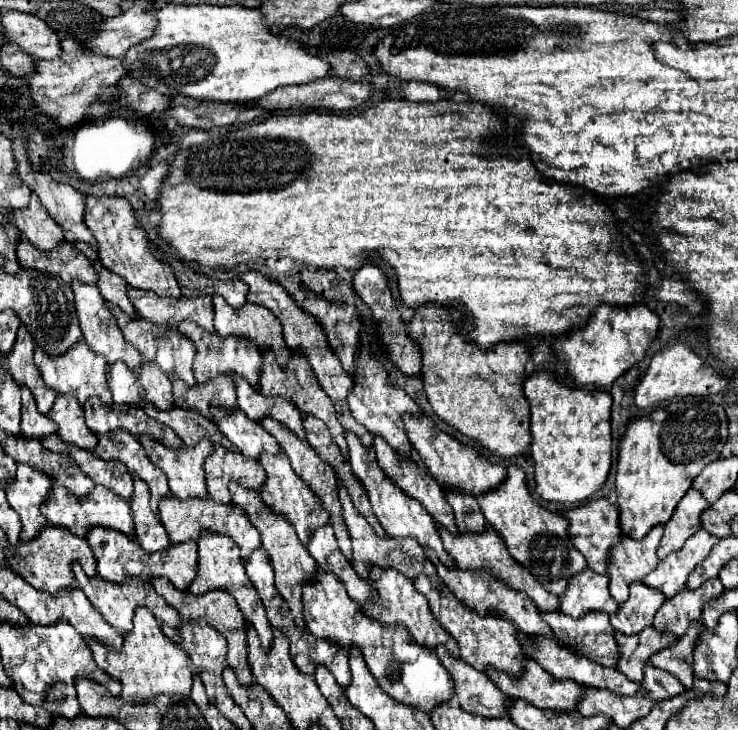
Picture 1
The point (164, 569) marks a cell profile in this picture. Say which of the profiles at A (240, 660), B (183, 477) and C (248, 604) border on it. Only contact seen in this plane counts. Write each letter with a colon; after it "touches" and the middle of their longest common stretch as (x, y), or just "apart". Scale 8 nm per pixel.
A: touches (168, 581)
B: apart
C: touches (196, 564)

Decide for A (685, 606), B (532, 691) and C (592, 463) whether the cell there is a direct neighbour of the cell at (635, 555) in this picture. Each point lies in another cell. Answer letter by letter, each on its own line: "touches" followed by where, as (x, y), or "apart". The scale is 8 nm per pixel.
A: apart
B: apart
C: apart

